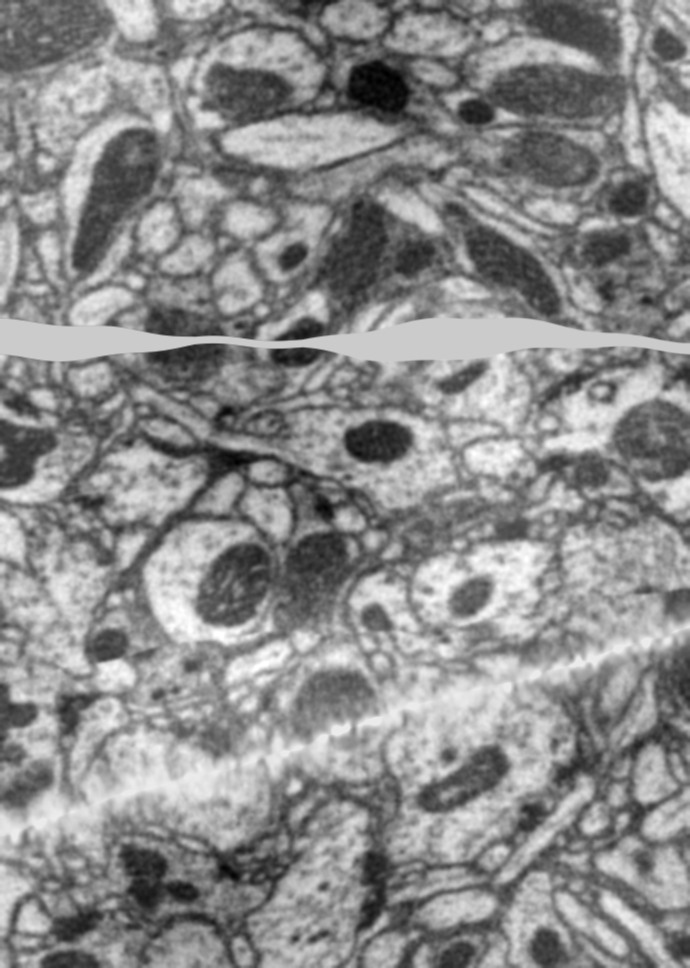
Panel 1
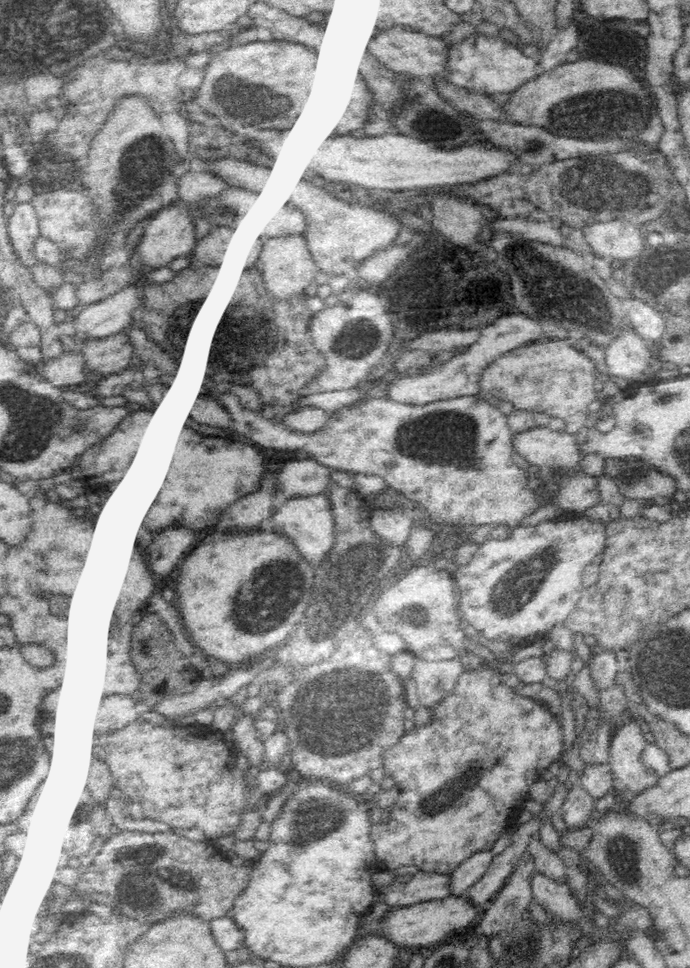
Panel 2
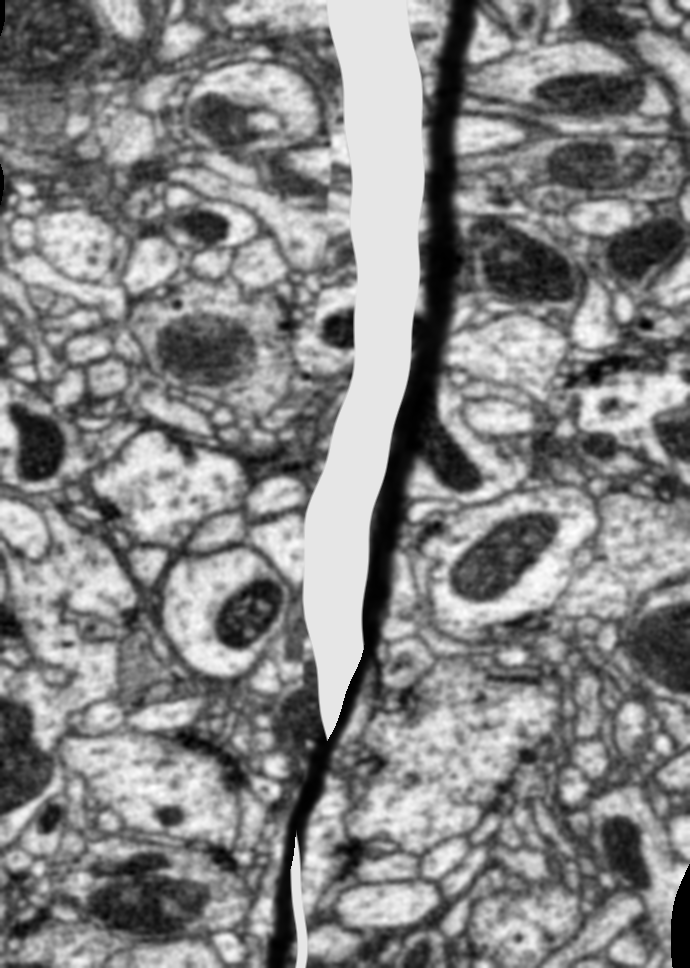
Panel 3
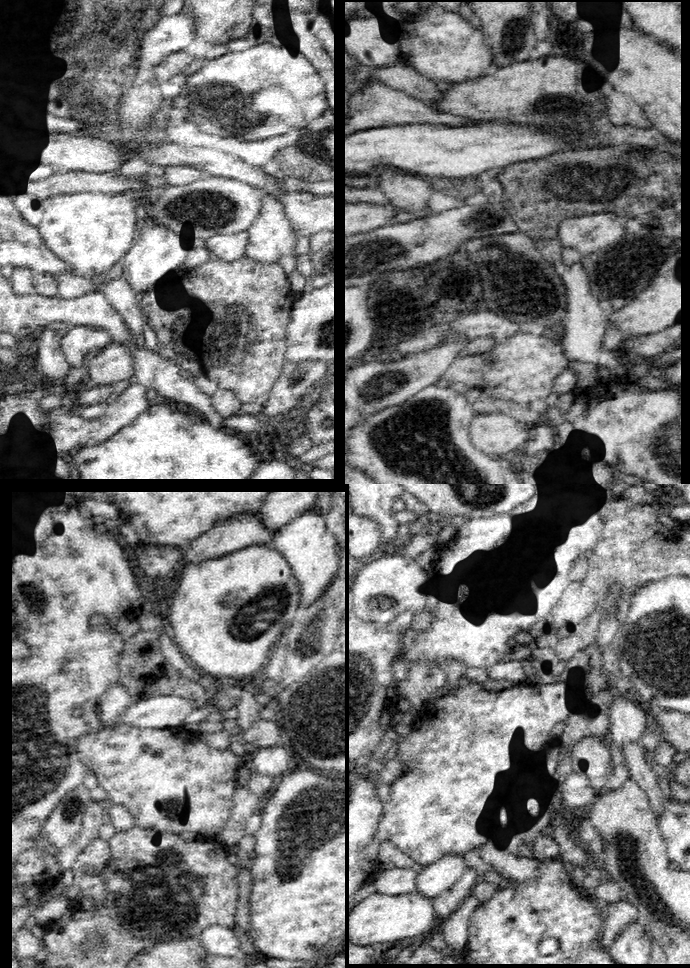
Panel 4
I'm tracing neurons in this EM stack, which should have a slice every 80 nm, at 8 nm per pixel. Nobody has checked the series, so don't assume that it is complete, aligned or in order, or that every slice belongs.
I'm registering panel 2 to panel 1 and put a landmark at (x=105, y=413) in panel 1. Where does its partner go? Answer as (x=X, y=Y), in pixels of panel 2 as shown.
(x=123, y=385)

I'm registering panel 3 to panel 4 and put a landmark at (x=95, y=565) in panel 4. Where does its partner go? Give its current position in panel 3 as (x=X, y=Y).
(x=88, y=571)

